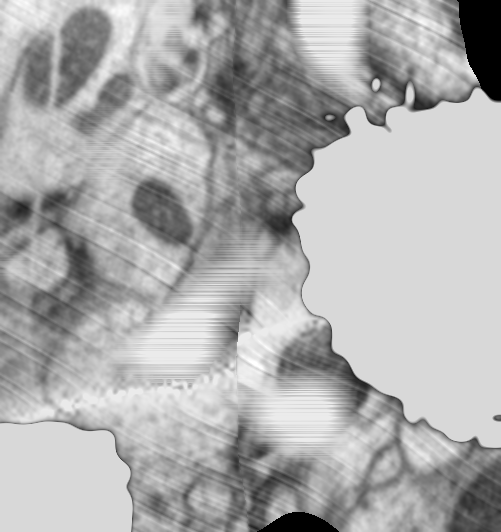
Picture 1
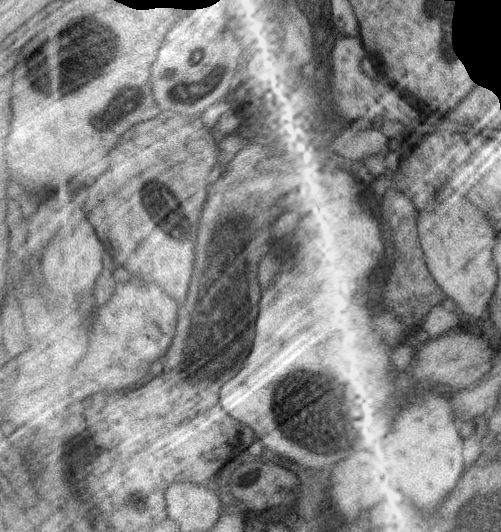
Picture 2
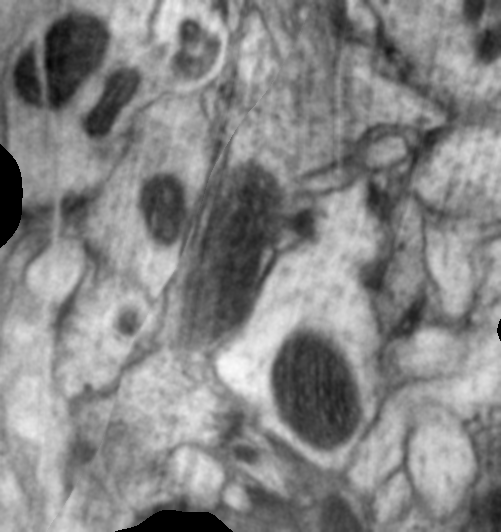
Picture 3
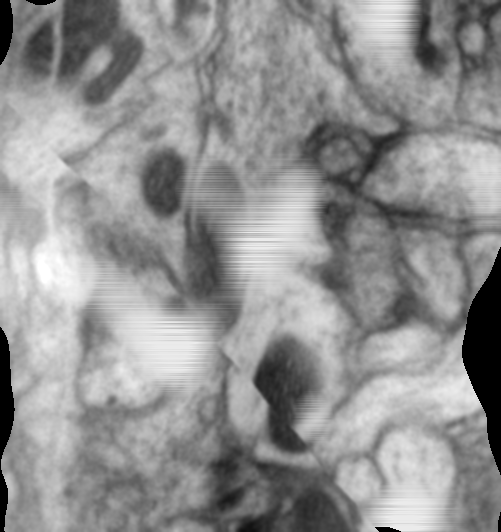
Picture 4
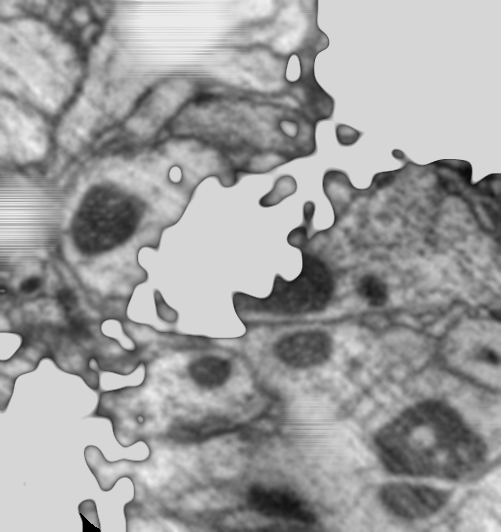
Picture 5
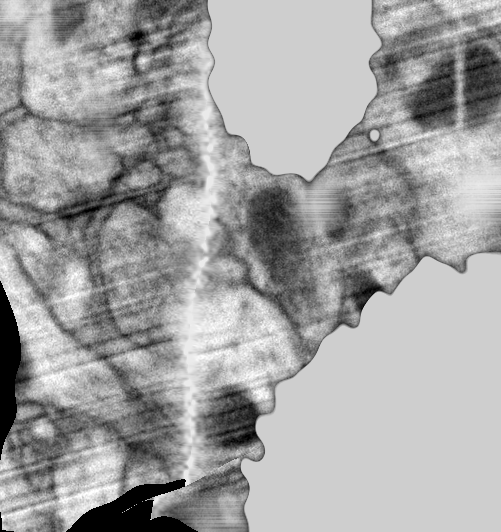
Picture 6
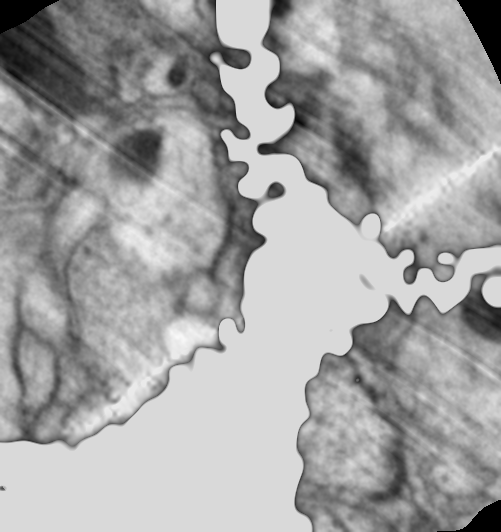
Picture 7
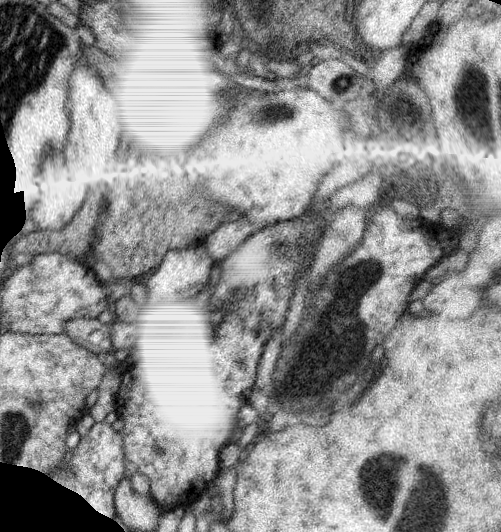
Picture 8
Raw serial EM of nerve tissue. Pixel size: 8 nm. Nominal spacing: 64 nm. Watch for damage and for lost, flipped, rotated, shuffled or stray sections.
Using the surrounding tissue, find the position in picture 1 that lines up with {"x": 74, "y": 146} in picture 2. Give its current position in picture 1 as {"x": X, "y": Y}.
{"x": 60, "y": 158}

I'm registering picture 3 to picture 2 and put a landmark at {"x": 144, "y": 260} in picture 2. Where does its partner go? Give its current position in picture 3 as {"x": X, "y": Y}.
{"x": 130, "y": 267}

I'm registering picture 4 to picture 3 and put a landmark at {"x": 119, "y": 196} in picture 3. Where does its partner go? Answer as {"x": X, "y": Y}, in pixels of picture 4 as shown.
{"x": 107, "y": 161}

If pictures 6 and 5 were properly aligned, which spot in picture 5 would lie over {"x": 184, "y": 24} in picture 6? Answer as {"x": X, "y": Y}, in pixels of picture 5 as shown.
{"x": 479, "y": 214}

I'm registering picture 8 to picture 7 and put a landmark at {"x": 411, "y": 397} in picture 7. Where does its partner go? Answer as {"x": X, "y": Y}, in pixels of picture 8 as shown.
{"x": 251, "y": 467}

